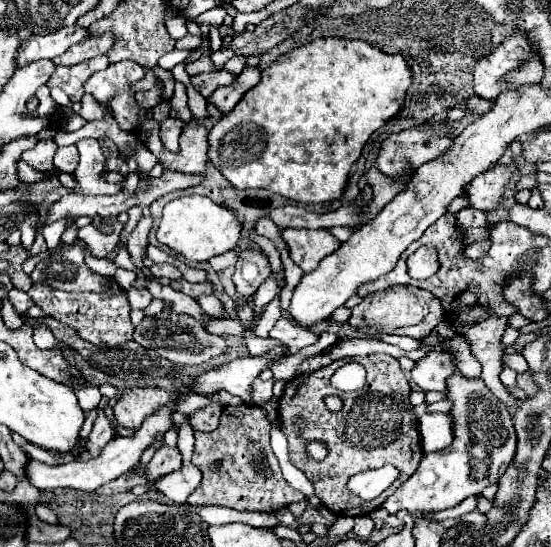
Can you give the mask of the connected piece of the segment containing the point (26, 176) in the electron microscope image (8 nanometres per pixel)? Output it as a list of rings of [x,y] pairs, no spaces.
[[[18,162],[18,178],[22,180],[22,182],[38,182],[38,180],[42,180],[42,178],[48,178],[48,176],[54,176],[54,168],[52,170],[48,170],[48,172],[38,172],[38,170],[34,170],[32,166],[28,166],[26,162]]]

